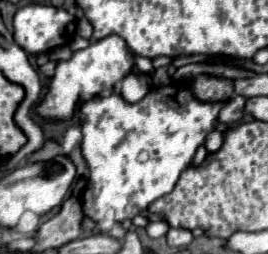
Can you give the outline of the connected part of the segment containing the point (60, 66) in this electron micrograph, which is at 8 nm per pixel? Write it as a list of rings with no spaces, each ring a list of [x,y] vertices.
[[[109,35],[101,41],[93,41],[89,47],[75,51],[71,59],[57,63],[55,75],[49,81],[49,93],[39,105],[39,113],[47,119],[71,119],[81,93],[91,97],[99,95],[101,89],[111,89],[125,75],[133,73],[133,69],[135,65],[131,61],[131,51],[123,37]]]

